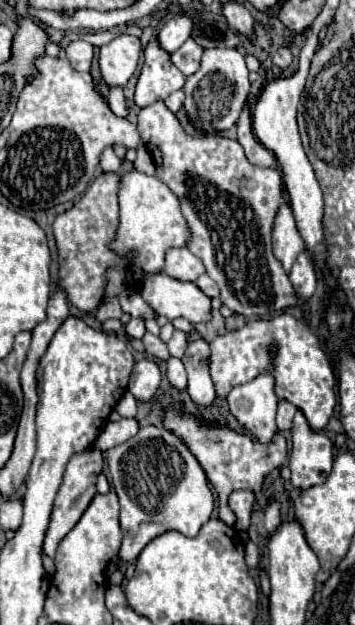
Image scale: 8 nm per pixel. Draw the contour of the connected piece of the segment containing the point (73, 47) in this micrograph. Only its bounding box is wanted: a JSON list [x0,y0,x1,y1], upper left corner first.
[65,41,93,71]

